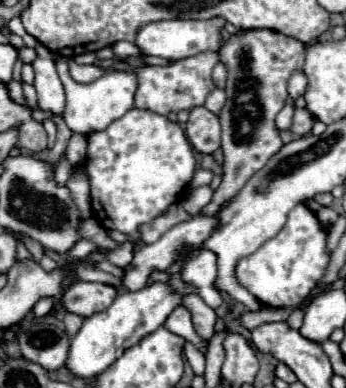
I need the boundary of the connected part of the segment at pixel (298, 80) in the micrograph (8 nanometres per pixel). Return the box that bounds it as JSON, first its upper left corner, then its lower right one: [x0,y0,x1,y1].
[289,71,307,99]

